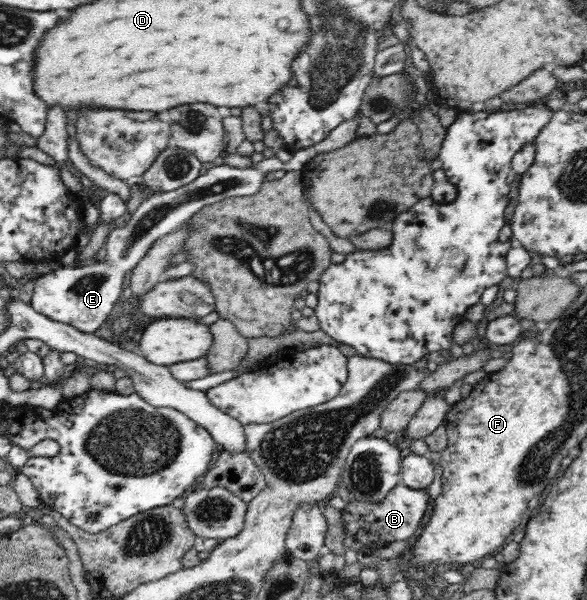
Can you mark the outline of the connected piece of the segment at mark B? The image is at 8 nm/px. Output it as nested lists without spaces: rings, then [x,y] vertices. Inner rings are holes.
[[[402,483],[394,487],[380,503],[352,498],[342,509],[346,535],[366,544],[370,549],[388,545],[392,541],[410,539],[420,529],[422,519],[428,511],[428,505],[430,505],[430,497],[427,489],[415,490]]]

